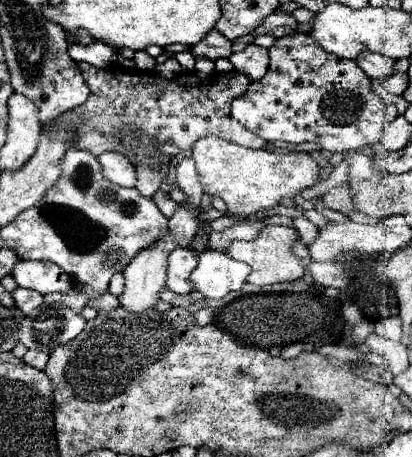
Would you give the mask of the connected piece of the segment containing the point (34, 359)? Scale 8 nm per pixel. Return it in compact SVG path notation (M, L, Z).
M28 351L26 355L24 355L24 359L22 359L24 363L28 363L30 367L36 367L36 369L44 369L46 367L46 361L48 361L48 353L44 353L44 351Z

